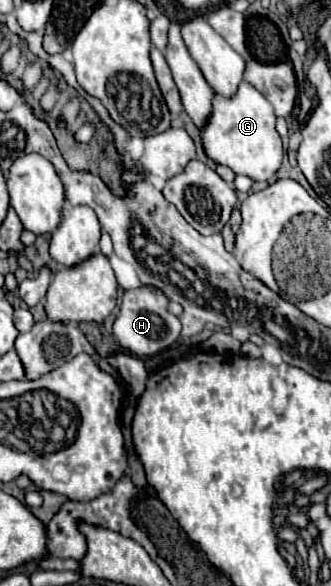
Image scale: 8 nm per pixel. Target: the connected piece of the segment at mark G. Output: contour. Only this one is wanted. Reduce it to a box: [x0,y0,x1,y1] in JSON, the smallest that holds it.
[201,82,283,182]

